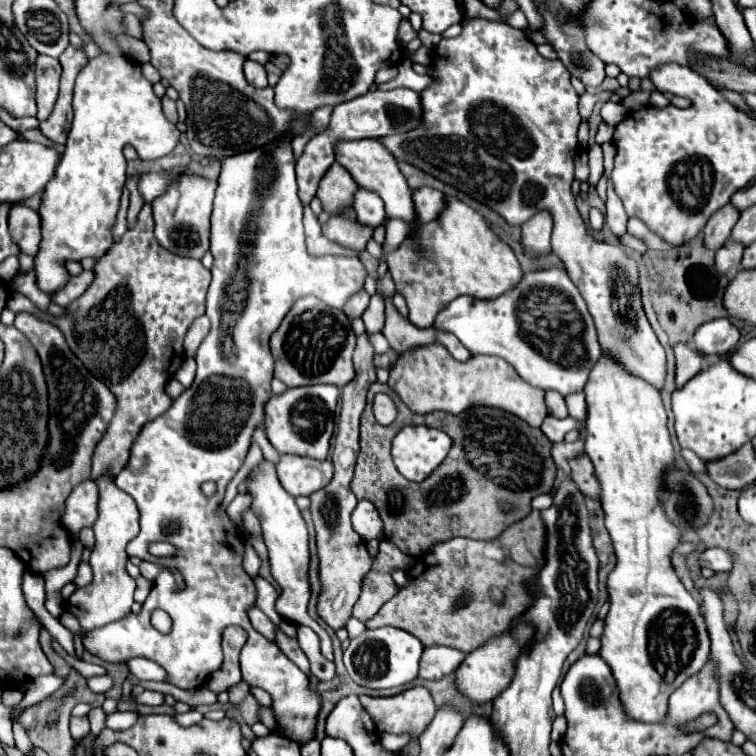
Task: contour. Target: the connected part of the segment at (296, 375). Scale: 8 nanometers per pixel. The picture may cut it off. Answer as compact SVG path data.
M305 296L293 304L291 312L271 336L275 378L279 378L287 388L307 384L333 384L343 388L355 378L351 358L355 350L355 338L357 336L351 328L351 320L345 316L345 312L329 308L315 296Z

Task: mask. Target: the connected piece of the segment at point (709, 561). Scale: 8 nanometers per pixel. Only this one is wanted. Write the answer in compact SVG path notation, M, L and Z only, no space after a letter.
M707 548L699 556L701 566L711 568L713 572L731 572L733 568L733 554L725 548Z

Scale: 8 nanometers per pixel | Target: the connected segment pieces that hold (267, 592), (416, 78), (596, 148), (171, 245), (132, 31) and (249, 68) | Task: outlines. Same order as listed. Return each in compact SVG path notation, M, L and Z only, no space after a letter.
M261 576L257 578L255 584L257 584L257 606L259 606L275 624L279 624L281 618L279 618L279 614L275 612L275 600L277 600L275 588L273 588L267 580L263 580Z
M403 58L399 62L399 74L397 74L397 78L381 84L379 90L393 90L393 88L399 88L399 86L407 86L411 90L423 92L429 84L431 84L431 76L427 76L427 74L419 76L419 74L415 74L413 68L411 68L411 62L407 58Z
M593 144L587 148L587 156L589 156L589 184L597 186L599 178L603 176L603 154L601 154L601 146Z
M183 174L179 182L171 184L165 196L151 202L155 218L155 236L163 248L177 256L189 256L201 260L209 250L209 218L213 208L217 182L205 180L201 176Z
M125 14L125 28L127 28L129 36L133 36L133 38L137 38L137 40L143 40L141 22L139 22L133 14Z
M247 58L247 62L243 64L243 70L245 70L245 78L251 86L255 86L255 88L265 88L267 86L267 74L265 74L263 64Z

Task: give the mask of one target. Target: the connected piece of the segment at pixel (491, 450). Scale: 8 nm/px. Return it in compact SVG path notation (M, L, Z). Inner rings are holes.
M375 382L371 388L369 388L369 394L367 394L367 408L365 408L365 412L363 412L363 416L361 416L361 452L359 452L359 458L357 458L357 466L355 466L355 478L353 478L353 484L351 484L351 488L353 488L353 492L355 492L355 496L357 498L365 498L365 500L369 500L369 502L373 502L375 506L377 506L377 510L379 510L379 514L381 514L381 520L383 520L383 524L385 524L385 538L387 540L391 540L399 550L403 550L405 554L409 554L409 556L423 556L423 554L427 554L427 552L431 552L431 548L435 546L435 544L439 544L439 542L445 542L445 540L449 540L451 536L453 538L457 538L457 536L463 536L463 538L471 538L471 540L495 540L495 538L499 538L499 534L507 528L507 526L511 526L511 524L515 524L515 522L519 522L519 520L523 520L523 518L527 518L529 514L531 514L531 500L537 496L537 494L545 494L545 492L549 492L551 488L553 488L553 484L555 484L555 472L557 472L557 468L555 468L555 464L553 464L553 458L551 458L551 442L547 440L547 436L539 430L539 428L533 428L533 426L529 426L527 422L523 422L521 418L517 418L515 414L509 414L509 412L505 412L505 410L499 410L499 408L487 408L487 406L473 406L473 408L469 408L469 410L465 410L465 412L461 412L461 414L447 414L447 412L431 412L431 414L427 414L427 416L419 416L419 414L415 414L415 412L411 412L399 398L395 400L395 404L397 404L397 408L399 408L399 416L397 416L397 420L393 422L393 424L389 424L389 426L383 426L383 424L379 424L377 420L375 420L375 416L373 416L373 408L371 408L371 404L373 404L373 396L377 394L377 392L385 392L385 394L389 394L391 392L391 388L387 386L387 384L381 384L381 382ZM429 416L433 416L435 420L433 420L433 426L443 426L443 430L451 436L451 440L453 440L453 448L451 448L451 452L449 452L449 456L447 456L447 460L423 482L423 484L411 484L409 480L403 480L403 476L397 472L397 468L395 468L395 464L393 464L393 460L391 460L391 442L393 442L393 436L403 428L403 426L407 426L407 424L431 424L431 418ZM499 500L505 500L505 502L509 502L509 504L513 504L513 512L511 514L503 514L501 512L501 508L497 506L497 502Z

